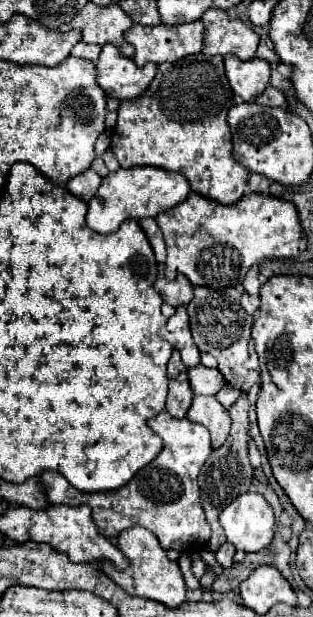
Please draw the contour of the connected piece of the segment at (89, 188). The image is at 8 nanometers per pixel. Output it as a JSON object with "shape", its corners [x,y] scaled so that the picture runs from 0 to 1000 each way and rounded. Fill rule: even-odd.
{"shape":[[[275,276],[275,279],[249,282],[249,285],[236,285],[236,288],[211,298],[211,305],[217,305],[243,321],[262,321],[268,327],[281,327],[288,321],[300,321],[319,295],[326,295],[326,288],[319,288],[300,276]]]}

